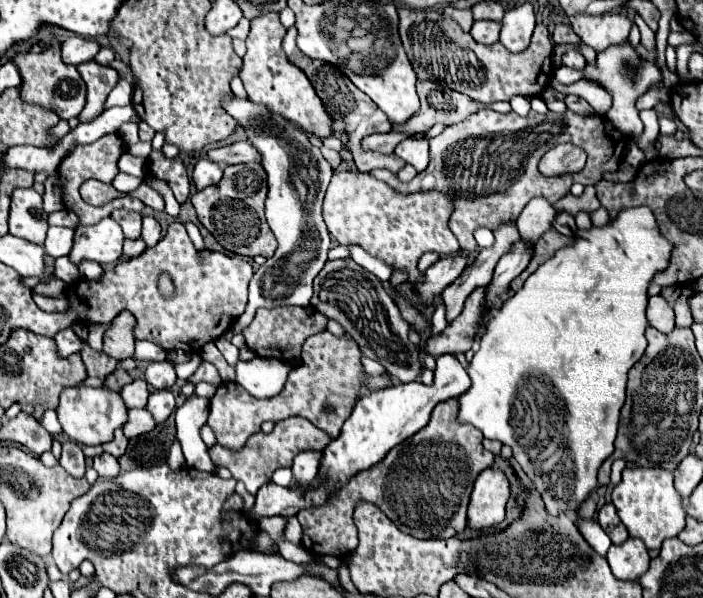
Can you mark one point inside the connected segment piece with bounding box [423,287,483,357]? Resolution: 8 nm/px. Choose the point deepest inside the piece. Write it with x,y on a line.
458,336

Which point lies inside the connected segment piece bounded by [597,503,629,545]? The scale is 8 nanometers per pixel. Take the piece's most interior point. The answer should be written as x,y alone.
607,516

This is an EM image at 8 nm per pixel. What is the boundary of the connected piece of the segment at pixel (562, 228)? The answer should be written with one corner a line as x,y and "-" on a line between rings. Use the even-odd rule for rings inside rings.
559,213
553,227
563,233
563,235
575,235
577,233
577,227
575,227
575,219
569,215
569,213

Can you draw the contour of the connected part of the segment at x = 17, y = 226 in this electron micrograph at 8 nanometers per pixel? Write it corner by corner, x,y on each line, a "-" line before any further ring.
15,189
11,195
9,233
31,243
43,243
47,233
47,213
41,209
41,195
33,189

